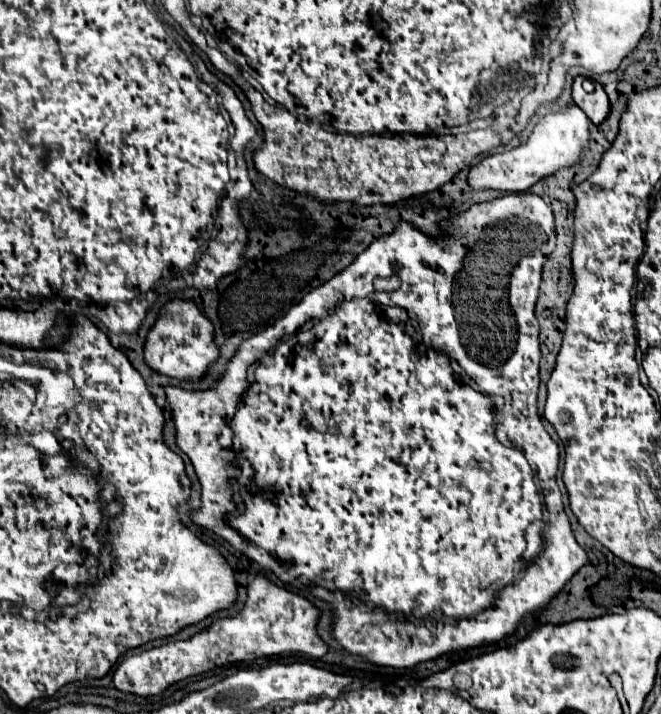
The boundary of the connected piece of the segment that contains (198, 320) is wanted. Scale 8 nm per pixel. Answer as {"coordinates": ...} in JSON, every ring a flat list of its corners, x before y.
{"coordinates":[[168,301,160,309,156,323,150,327,144,343,144,363,152,371,178,381,200,381,218,357,220,349,214,343,214,325,194,301]]}

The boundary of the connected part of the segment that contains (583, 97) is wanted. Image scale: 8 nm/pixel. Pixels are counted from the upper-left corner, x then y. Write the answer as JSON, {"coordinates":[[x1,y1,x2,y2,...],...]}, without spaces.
{"coordinates":[[582,77,574,79,574,87,572,87,572,97,574,103,586,113,586,117,598,125,606,119,606,115,610,113,610,103,608,103,608,95,604,93,600,83,594,83,594,91,586,93,582,89]]}

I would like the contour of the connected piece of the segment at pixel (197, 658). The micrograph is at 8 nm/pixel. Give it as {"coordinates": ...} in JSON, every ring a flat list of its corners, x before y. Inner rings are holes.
{"coordinates":[[256,575,248,585,246,609,242,613,238,613,236,617,214,621,210,629,194,635,190,641,168,643,144,651,140,655,126,657,114,671,114,687,122,693,152,697,160,695,176,681,236,661,252,661,256,657,278,655,288,651,306,653,310,657,322,657,328,651,328,645,316,633,318,619,320,609,312,605,306,597,274,585,264,575]]}

